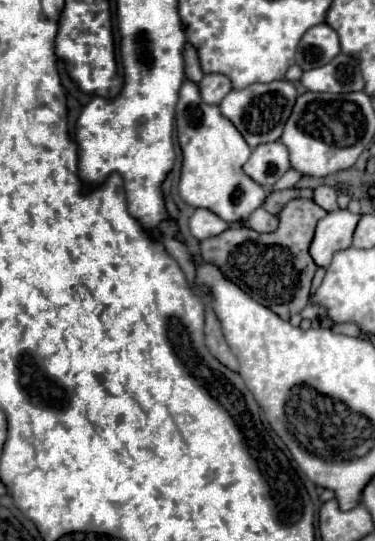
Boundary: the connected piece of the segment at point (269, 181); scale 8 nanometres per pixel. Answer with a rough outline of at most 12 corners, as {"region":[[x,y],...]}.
{"region":[[259,144],[243,166],[263,188],[289,170],[287,148]]}

